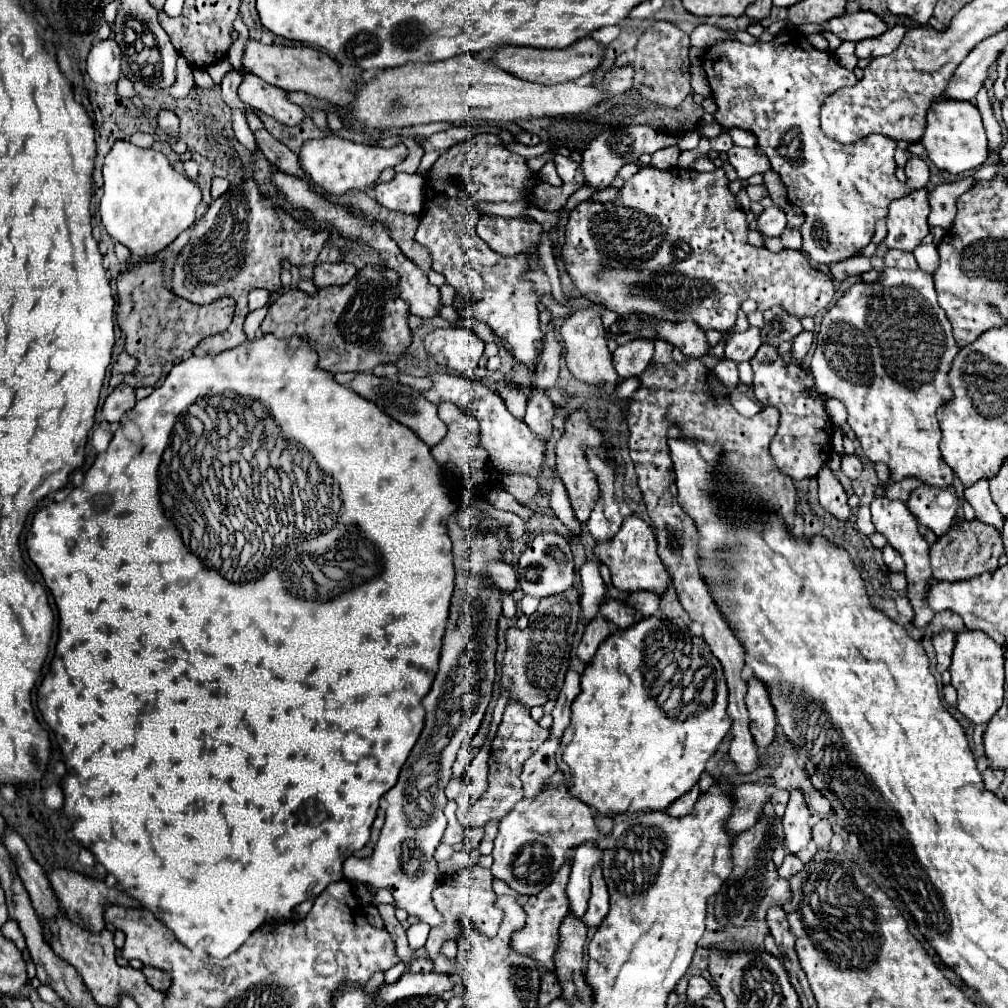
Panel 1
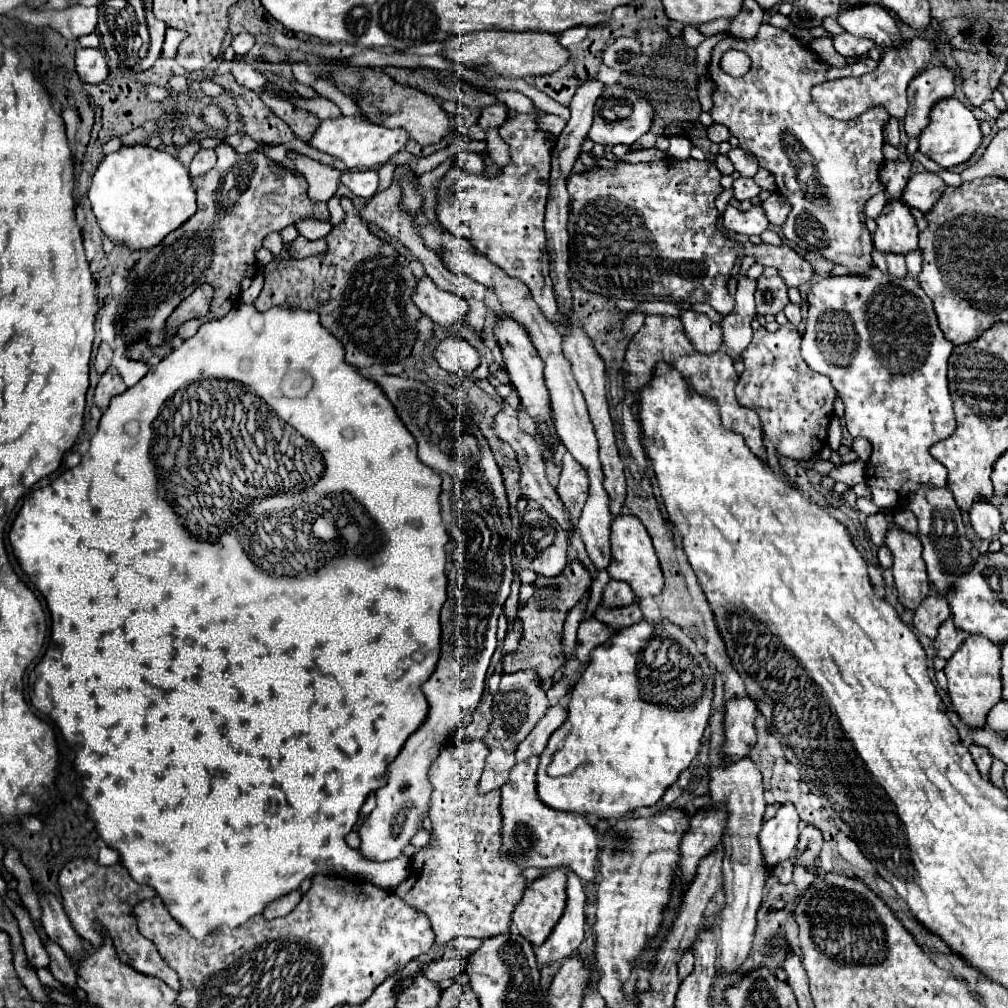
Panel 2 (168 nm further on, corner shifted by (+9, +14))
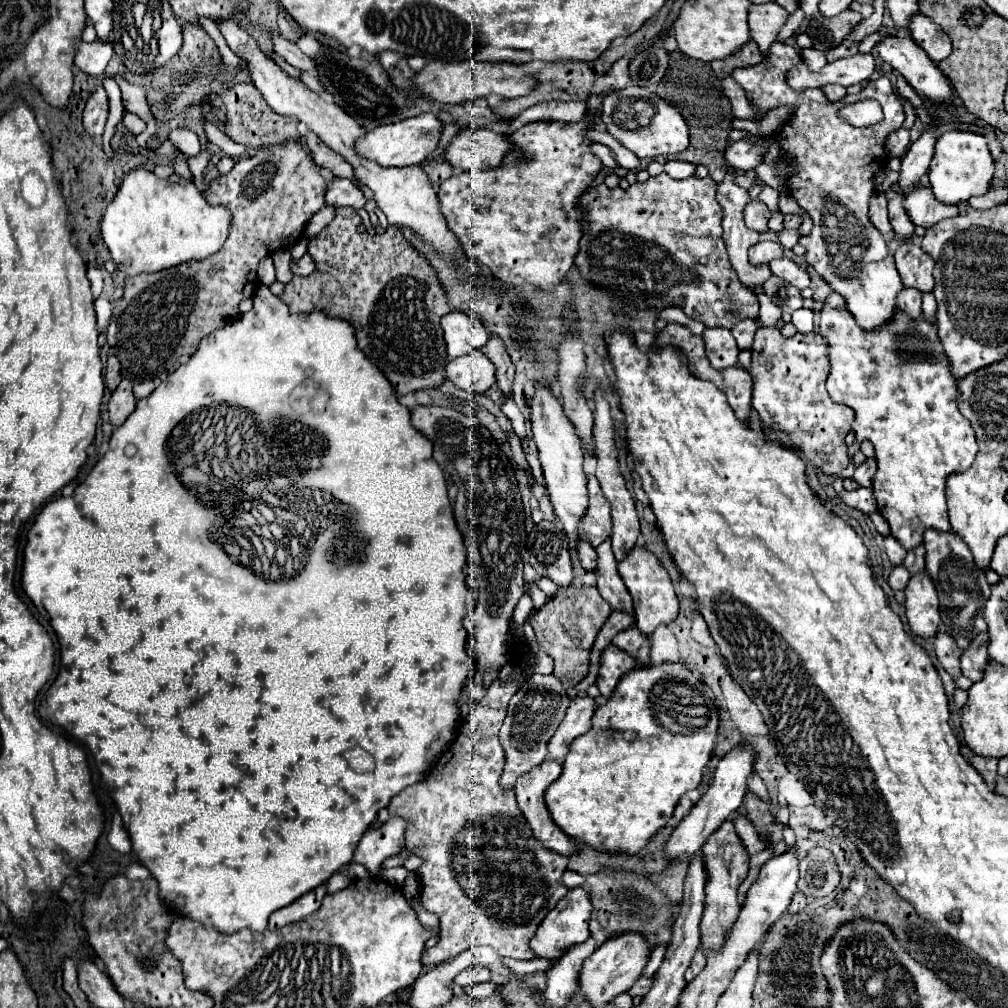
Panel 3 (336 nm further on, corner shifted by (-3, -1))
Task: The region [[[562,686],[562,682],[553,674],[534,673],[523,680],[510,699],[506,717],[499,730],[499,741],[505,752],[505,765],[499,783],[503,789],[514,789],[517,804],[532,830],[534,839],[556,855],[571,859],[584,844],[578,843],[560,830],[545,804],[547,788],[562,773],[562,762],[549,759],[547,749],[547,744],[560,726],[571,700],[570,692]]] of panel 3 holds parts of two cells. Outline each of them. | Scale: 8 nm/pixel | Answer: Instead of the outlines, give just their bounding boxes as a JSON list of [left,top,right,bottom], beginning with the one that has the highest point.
[[499,673,571,789],[513,759,584,859]]

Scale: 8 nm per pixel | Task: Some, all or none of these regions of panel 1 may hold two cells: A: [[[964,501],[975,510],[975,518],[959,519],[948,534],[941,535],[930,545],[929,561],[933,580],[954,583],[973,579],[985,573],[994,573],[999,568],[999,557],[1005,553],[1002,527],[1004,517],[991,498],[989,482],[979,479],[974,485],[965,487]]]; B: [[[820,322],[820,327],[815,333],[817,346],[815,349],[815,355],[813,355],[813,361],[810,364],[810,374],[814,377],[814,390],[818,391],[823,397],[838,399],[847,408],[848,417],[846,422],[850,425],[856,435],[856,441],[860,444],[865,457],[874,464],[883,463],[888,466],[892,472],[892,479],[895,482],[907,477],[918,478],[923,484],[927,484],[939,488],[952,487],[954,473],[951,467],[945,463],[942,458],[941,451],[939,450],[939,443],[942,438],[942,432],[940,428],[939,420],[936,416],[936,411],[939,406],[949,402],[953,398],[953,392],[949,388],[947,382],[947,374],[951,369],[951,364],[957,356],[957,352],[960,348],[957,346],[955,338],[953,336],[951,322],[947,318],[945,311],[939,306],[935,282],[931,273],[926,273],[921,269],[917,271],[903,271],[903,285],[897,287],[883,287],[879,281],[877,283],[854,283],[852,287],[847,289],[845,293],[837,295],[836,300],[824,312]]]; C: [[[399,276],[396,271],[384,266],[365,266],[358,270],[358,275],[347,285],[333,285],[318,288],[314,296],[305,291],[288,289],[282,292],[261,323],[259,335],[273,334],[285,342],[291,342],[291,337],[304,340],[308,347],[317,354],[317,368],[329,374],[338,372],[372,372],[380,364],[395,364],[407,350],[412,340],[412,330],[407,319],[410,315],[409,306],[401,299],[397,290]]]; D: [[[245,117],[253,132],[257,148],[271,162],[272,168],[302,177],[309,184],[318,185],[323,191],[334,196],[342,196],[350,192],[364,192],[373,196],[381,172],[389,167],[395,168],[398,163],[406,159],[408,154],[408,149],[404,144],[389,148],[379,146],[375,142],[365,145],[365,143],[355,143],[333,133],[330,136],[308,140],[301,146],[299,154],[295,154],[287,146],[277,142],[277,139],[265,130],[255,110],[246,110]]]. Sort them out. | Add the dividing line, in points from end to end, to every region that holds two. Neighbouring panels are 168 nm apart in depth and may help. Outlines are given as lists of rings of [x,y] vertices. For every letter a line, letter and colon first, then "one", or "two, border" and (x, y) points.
A: two, border (976, 518), (989, 525), (1001, 530)
B: one
C: one
D: two, border (298, 154), (297, 162), (299, 167), (312, 183)

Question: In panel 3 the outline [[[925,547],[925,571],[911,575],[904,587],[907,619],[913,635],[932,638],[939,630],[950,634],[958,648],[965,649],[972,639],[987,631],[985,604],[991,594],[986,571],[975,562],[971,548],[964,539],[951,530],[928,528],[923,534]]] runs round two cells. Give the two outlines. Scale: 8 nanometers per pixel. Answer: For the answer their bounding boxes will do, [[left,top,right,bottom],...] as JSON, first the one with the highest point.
[[923,528,991,649],[903,571,941,638]]

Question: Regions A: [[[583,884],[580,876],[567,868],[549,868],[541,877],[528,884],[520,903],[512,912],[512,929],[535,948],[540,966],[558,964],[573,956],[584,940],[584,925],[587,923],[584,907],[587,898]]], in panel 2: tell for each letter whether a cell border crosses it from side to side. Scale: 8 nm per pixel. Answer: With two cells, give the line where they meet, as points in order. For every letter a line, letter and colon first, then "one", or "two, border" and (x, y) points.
A: two, border (567, 870), (565, 888), (567, 898), (563, 913), (543, 943), (534, 947)

